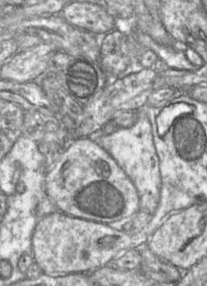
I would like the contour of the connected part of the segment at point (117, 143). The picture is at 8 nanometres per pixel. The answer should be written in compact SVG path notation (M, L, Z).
M143 109L135 111L136 123L127 128L118 128L110 134L101 130L89 135L95 142L105 149L123 169L134 183L140 197L140 208L152 213L156 210L160 199L161 174L159 158L153 141L152 126L146 112Z

